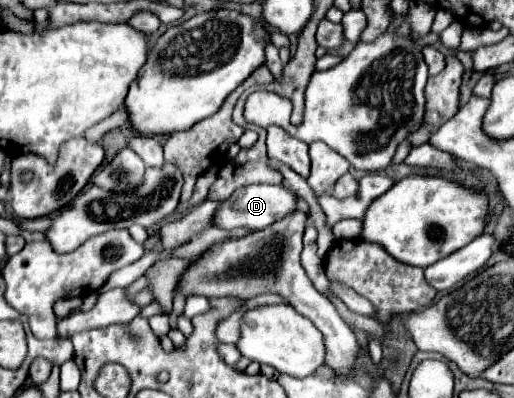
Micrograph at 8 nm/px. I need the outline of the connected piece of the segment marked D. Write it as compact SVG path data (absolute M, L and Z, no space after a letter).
M259 184L259 186L245 186L241 190L235 190L231 198L221 202L217 214L215 214L215 226L233 230L233 228L253 228L263 230L271 226L277 220L283 220L285 216L293 214L297 210L297 192L287 188L285 184Z

